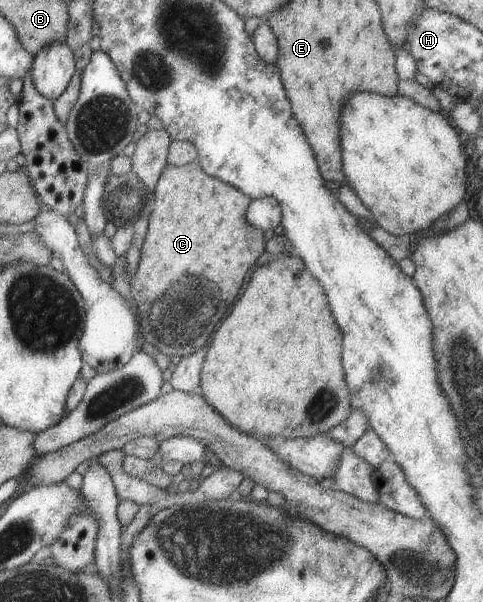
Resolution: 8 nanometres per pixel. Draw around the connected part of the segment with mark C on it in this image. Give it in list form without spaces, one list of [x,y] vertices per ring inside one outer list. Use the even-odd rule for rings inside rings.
[[[196,160],[181,166],[166,163],[162,168],[153,189],[147,230],[139,247],[137,267],[130,276],[129,290],[136,303],[140,338],[166,358],[190,355],[210,341],[224,305],[232,305],[248,267],[265,251],[263,231],[244,221],[248,203],[250,199],[238,189],[206,175]]]

